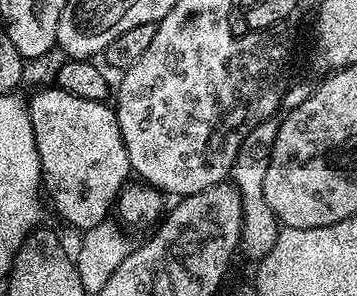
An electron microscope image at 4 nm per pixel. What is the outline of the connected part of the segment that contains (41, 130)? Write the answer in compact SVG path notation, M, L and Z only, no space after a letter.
M39 88L36 90L39 90L39 91L37 91L36 94L32 96L32 98L29 98L29 101L27 102L27 111L29 112L29 116L31 117L31 123L33 124L33 136L37 140L37 156L41 160L41 172L43 173L43 177L41 179L41 190L42 190L42 193L45 195L46 201L49 203L49 206L50 206L49 201L51 201L52 208L55 209L56 212L59 213L60 216L63 217L64 220L68 222L69 225L76 226L77 228L76 231L79 231L79 232L88 230L89 228L93 228L97 224L101 224L102 222L108 221L109 215L107 215L107 213L109 213L110 210L112 213L113 207L119 201L120 192L123 191L124 186L128 185L129 179L132 177L132 174L133 174L131 166L130 166L129 156L127 155L127 152L126 152L125 140L122 139L121 128L118 126L118 116L115 115L114 109L112 109L112 107L108 105L107 102L98 102L97 100L81 100L81 96L73 96L73 92L65 92L64 90L61 90L58 88Z

